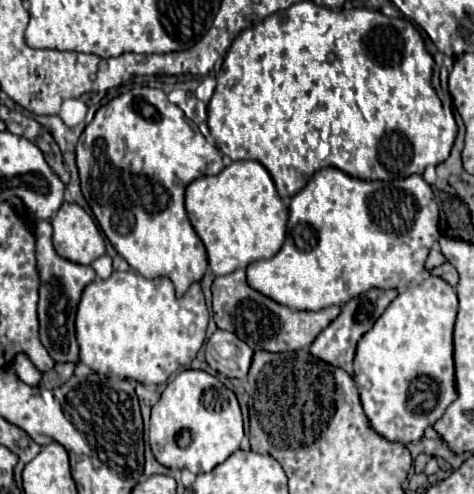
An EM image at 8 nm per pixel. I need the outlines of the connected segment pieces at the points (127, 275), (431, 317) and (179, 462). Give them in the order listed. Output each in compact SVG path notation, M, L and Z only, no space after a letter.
M128 270L128 272L112 272L112 276L106 280L96 278L94 282L90 282L82 290L74 324L82 364L92 368L92 372L96 374L132 378L144 386L150 386L150 384L164 384L170 374L174 374L182 366L188 366L196 358L206 338L208 308L198 282L194 282L182 298L176 298L174 284L168 278L146 280L134 270Z
M428 276L398 294L360 338L354 356L354 382L368 426L388 442L418 442L424 430L458 398L452 342L456 310L456 290L438 276Z
M182 370L152 406L152 452L166 468L188 468L194 474L210 472L240 448L242 436L242 414L234 392L202 370Z

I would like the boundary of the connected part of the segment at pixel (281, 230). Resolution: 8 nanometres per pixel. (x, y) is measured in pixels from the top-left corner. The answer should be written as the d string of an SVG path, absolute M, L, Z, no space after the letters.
M254 160L232 162L216 176L202 176L190 182L186 188L186 212L198 238L204 242L208 268L216 276L232 274L236 268L246 268L250 262L256 262L256 260L272 258L284 244L288 208L282 204L268 170Z

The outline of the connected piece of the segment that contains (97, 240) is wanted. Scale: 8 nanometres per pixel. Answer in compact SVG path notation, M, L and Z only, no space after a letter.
M64 202L50 220L56 252L76 264L92 264L106 252L104 238L94 220L74 202Z

